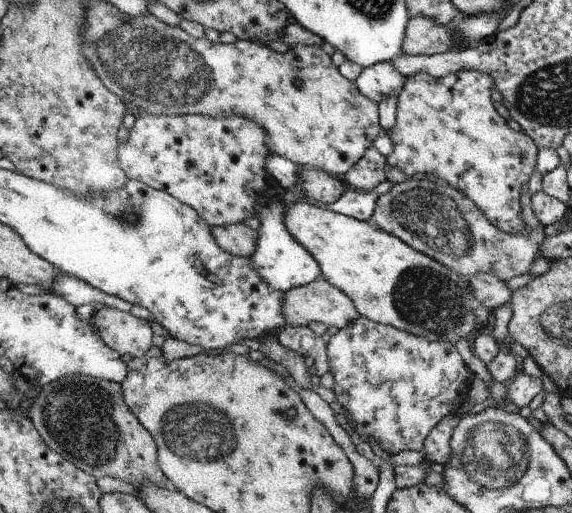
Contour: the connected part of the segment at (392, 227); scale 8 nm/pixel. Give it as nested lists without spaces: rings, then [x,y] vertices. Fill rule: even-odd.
[[[407,178],[405,182],[396,184],[386,193],[379,195],[373,218],[378,226],[388,234],[403,239],[405,243],[415,247],[417,251],[428,255],[436,262],[456,271],[459,275],[468,278],[474,273],[488,273],[506,283],[511,278],[529,272],[530,265],[541,256],[539,246],[546,238],[544,227],[531,207],[531,196],[524,198],[524,212],[526,212],[526,222],[528,222],[527,233],[508,234],[492,223],[483,210],[480,210],[480,207],[476,206],[476,203],[472,202],[467,194],[464,194],[464,191],[456,190],[449,184],[440,186],[438,182],[432,182],[427,178],[421,180]]]

